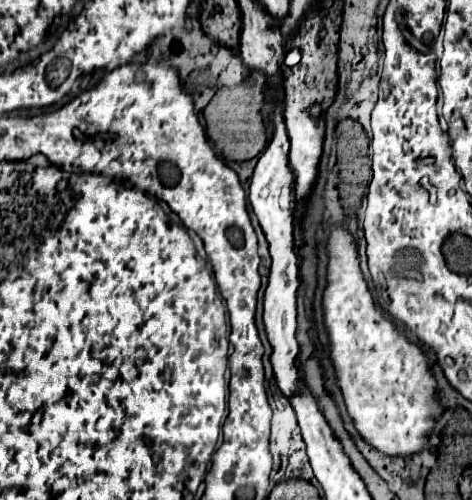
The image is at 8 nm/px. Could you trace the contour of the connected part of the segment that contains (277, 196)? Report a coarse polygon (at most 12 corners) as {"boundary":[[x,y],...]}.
{"boundary":[[281,105],[249,201],[271,251],[265,329],[283,395],[297,387],[293,175]]}

